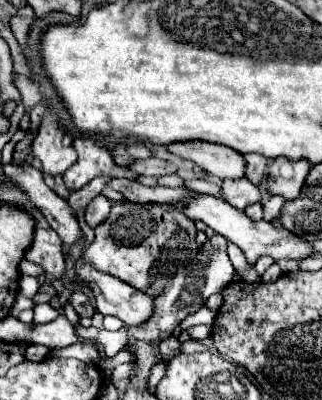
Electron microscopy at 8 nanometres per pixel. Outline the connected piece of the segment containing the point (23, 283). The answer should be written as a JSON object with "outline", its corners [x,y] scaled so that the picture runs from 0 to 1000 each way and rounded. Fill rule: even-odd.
{"outline":[[[65,688],[56,703],[59,728],[56,735],[84,745],[102,745],[121,725],[121,705],[109,693]]]}

